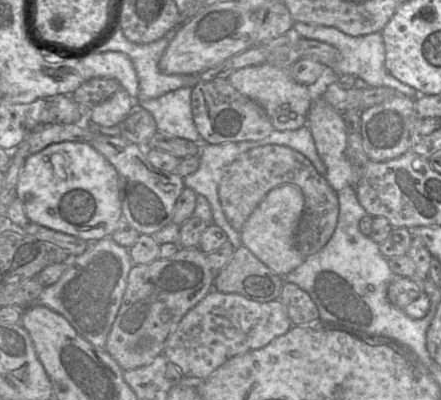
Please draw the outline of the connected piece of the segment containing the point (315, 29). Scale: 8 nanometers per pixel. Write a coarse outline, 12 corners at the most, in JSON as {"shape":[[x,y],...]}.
{"shape":[[295,22],[301,38],[334,46],[339,75],[390,87],[412,99],[425,96],[385,66],[381,32],[350,36],[334,27]]}

